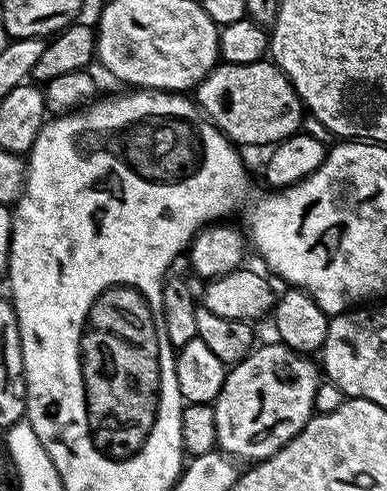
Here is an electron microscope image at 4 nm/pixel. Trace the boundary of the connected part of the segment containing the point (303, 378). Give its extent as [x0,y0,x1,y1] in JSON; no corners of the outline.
[213,342,321,462]

